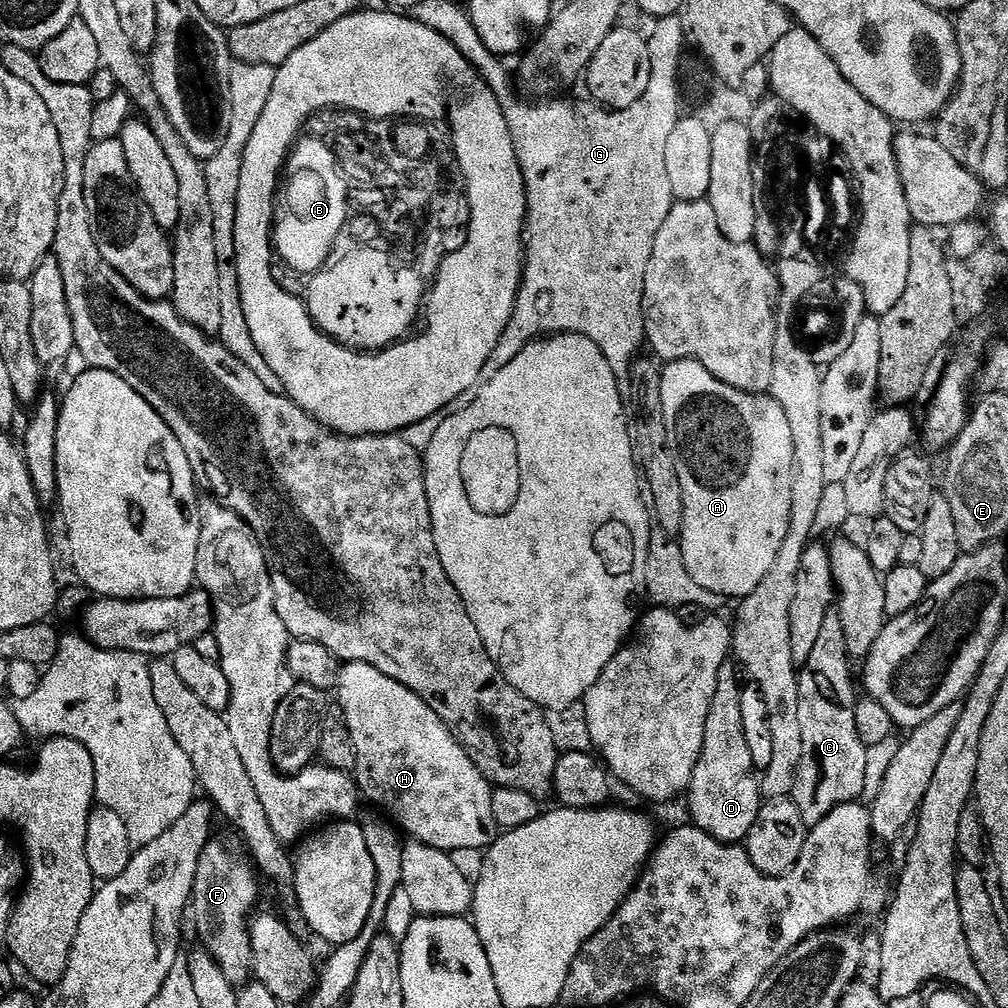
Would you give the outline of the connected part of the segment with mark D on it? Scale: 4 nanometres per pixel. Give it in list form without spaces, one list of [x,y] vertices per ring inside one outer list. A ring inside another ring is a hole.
[[[729,662],[718,670],[718,686],[714,690],[714,702],[710,702],[710,714],[706,714],[706,734],[702,742],[702,754],[694,766],[692,781],[686,793],[691,823],[706,830],[706,834],[723,844],[740,844],[750,834],[762,805],[760,782],[754,771],[749,745],[746,743],[742,720],[742,684],[736,681],[738,668]]]

